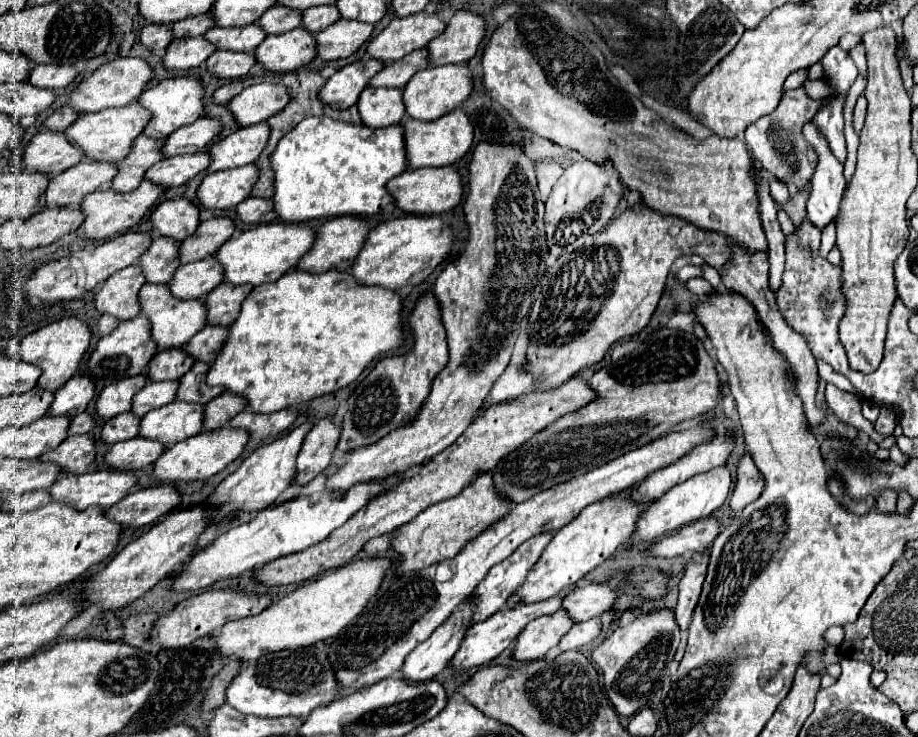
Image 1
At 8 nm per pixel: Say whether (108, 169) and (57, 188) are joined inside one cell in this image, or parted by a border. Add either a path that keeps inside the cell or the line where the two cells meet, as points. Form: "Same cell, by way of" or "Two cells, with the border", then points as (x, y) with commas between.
Same cell, by way of (82, 183)

